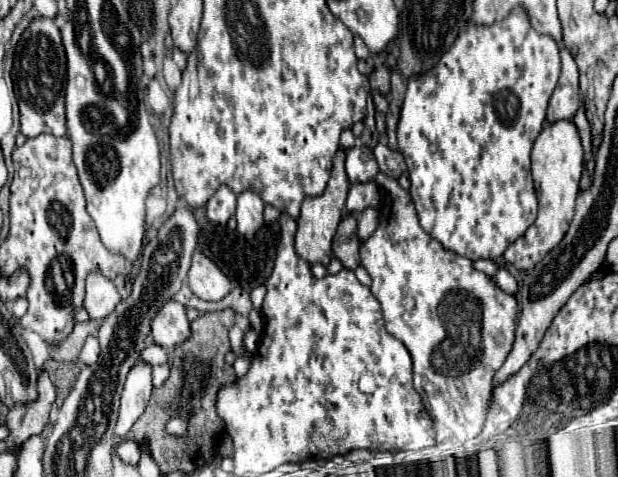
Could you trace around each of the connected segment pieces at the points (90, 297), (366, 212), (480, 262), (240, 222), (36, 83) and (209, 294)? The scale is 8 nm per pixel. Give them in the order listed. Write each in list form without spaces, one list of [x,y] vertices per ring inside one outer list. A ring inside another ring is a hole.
[[[99,271],[87,275],[87,293],[83,307],[91,319],[105,319],[113,313],[119,301],[119,291],[111,279],[105,279]]]
[[[367,207],[367,209],[363,209],[363,211],[359,213],[357,221],[359,221],[359,225],[357,225],[357,235],[359,235],[361,241],[365,241],[365,239],[377,229],[377,225],[379,225],[379,213],[377,213],[377,209]]]
[[[477,259],[477,261],[473,261],[473,267],[481,273],[485,273],[485,275],[493,275],[499,269],[497,263],[491,261],[491,259]]]
[[[243,191],[237,197],[237,231],[245,237],[253,237],[255,231],[263,225],[263,207],[265,203],[255,191]]]
[[[39,17],[21,35],[13,63],[13,87],[21,113],[21,133],[25,137],[41,133],[65,137],[65,75],[65,49],[61,45],[59,29],[53,19]]]
[[[201,251],[193,253],[187,283],[191,291],[203,301],[221,301],[231,289],[225,273]]]

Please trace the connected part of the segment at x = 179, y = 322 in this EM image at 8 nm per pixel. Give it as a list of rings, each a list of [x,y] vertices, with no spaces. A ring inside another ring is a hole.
[[[177,301],[165,303],[161,311],[153,317],[151,323],[151,337],[157,345],[165,349],[173,349],[183,339],[189,337],[189,321],[185,317],[185,307]]]

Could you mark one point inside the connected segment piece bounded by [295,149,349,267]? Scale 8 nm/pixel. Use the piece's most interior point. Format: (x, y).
(320, 216)

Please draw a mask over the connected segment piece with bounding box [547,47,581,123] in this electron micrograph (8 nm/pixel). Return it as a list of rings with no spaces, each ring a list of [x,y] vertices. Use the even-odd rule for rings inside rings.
[[[561,47],[561,75],[559,83],[549,99],[547,109],[547,123],[559,121],[559,119],[571,119],[575,111],[579,109],[579,81],[577,81],[577,65],[571,57],[571,53]]]

